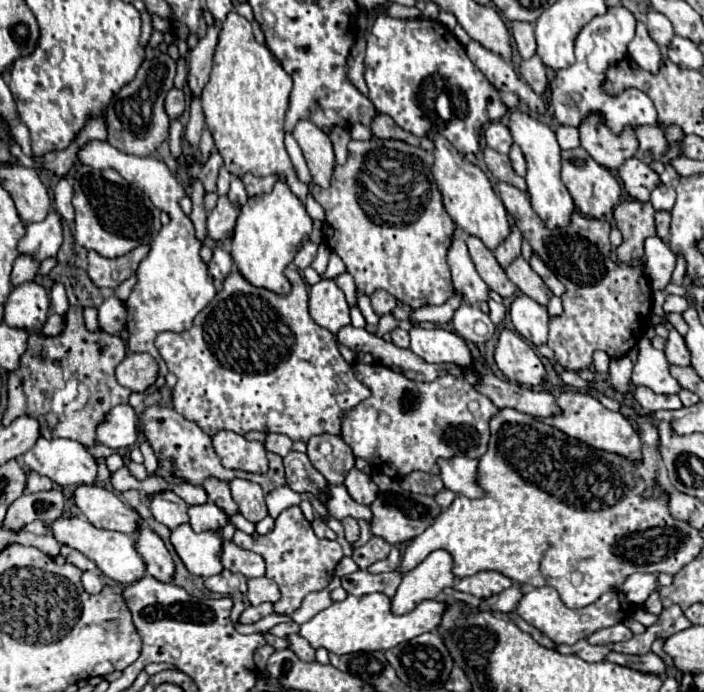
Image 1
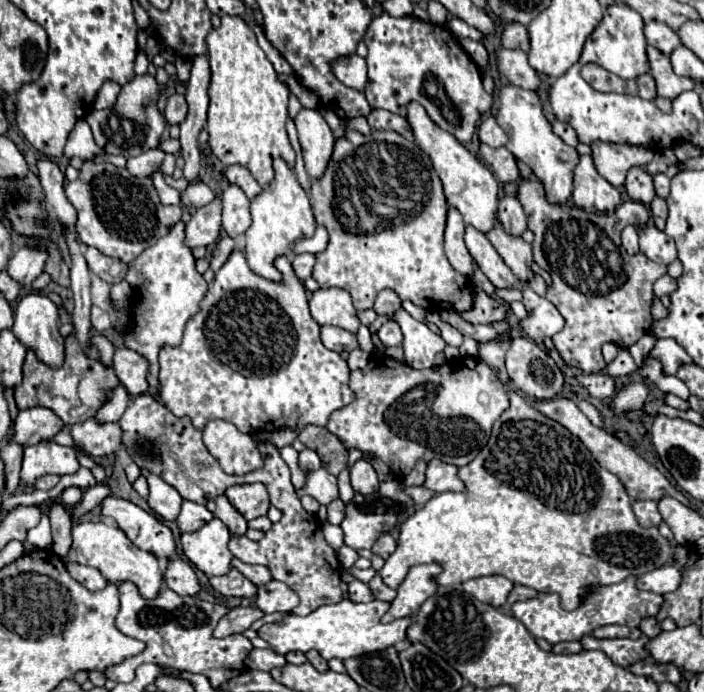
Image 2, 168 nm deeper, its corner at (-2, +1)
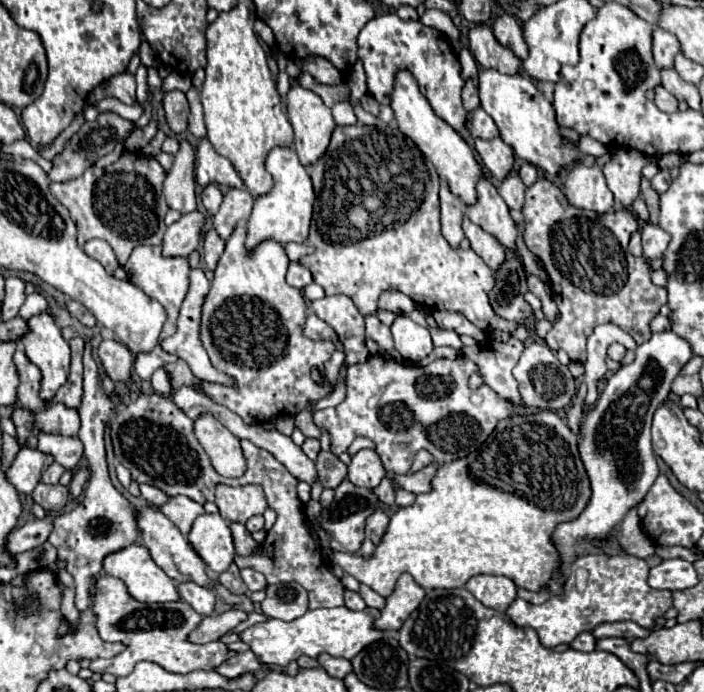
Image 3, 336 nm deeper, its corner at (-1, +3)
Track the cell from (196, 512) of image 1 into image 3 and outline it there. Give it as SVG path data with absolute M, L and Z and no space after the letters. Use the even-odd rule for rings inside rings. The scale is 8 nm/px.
M177 495L177 497L169 497L167 503L163 507L159 507L159 511L163 515L167 515L183 535L189 533L193 521L205 513L203 505L199 505L197 501L189 499L189 497L183 497L183 495Z

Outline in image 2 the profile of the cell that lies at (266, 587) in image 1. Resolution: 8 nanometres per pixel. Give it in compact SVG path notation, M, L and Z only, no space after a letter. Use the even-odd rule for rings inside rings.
M268 581L266 585L258 587L256 595L256 607L264 613L290 613L298 605L298 595L280 581Z

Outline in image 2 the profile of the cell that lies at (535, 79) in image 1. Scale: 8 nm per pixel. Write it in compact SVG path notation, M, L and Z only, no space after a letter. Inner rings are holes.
M506 49L498 51L498 71L516 87L536 91L540 87L538 73L530 67L528 55L520 49Z

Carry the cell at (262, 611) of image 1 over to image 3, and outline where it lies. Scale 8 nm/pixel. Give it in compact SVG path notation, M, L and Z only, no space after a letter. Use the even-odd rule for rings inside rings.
M237 609L225 611L221 615L203 617L201 623L195 627L195 631L191 631L191 635L187 639L191 643L211 643L211 641L217 641L221 635L225 635L227 631L231 631L233 627L237 627L245 619L247 619L247 613L237 611Z

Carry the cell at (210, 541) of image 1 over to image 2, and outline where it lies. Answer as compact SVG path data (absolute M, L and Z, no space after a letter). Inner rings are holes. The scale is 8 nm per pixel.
M212 519L194 533L182 533L182 551L208 577L230 571L232 553L228 551L228 527L220 519Z

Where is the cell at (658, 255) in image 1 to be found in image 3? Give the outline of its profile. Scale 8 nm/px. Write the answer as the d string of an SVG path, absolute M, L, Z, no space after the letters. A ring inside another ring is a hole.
M645 223L641 229L641 239L643 239L643 257L657 259L663 257L663 251L667 249L671 237L659 225Z

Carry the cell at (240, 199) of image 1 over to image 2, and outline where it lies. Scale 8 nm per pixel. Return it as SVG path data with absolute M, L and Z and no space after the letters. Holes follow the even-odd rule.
M228 185L222 195L222 227L230 237L242 235L250 227L248 197L238 185Z

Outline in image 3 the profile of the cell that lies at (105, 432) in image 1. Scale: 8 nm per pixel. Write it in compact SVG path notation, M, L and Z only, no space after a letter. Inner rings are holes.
M37 433L37 449L41 453L53 455L59 465L65 469L73 469L81 455L83 455L83 443L77 437L65 437L65 435L51 435L51 433Z

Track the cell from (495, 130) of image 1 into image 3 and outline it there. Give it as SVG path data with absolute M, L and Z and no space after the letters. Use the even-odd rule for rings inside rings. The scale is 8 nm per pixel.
M477 107L473 111L473 117L471 117L471 135L479 137L479 139L493 139L493 137L499 135L499 129L497 129L495 121L481 107Z

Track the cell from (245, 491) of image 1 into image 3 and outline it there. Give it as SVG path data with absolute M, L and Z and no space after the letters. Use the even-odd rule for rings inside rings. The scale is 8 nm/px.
M219 485L215 489L215 505L219 507L221 517L229 523L245 523L249 517L263 515L267 509L267 501L259 485Z

